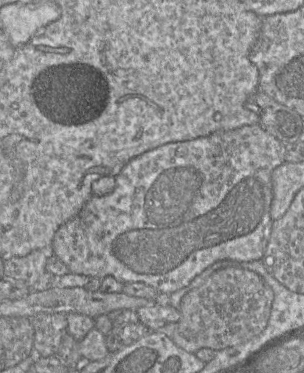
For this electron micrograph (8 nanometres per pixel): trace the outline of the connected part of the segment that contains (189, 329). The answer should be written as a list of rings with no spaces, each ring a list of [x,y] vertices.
[[[236,267],[220,269],[182,298],[181,316],[172,340],[190,353],[205,347],[220,350],[244,343],[266,327],[273,299],[272,288],[257,273]]]

